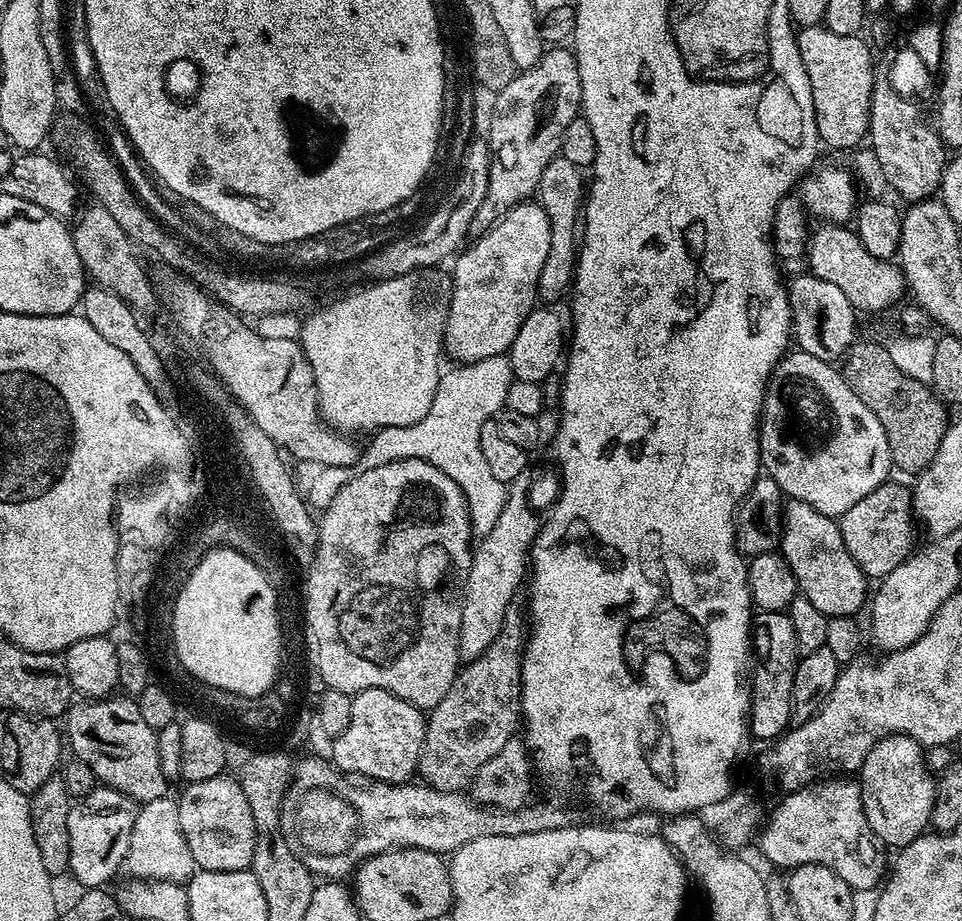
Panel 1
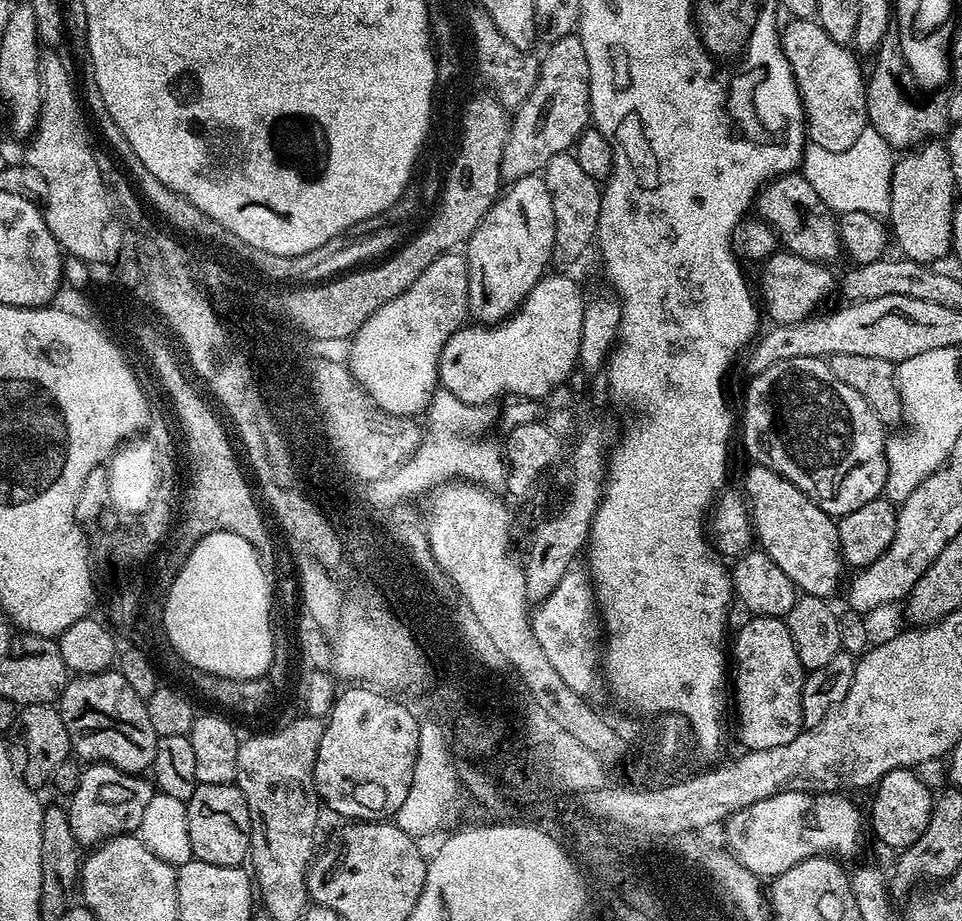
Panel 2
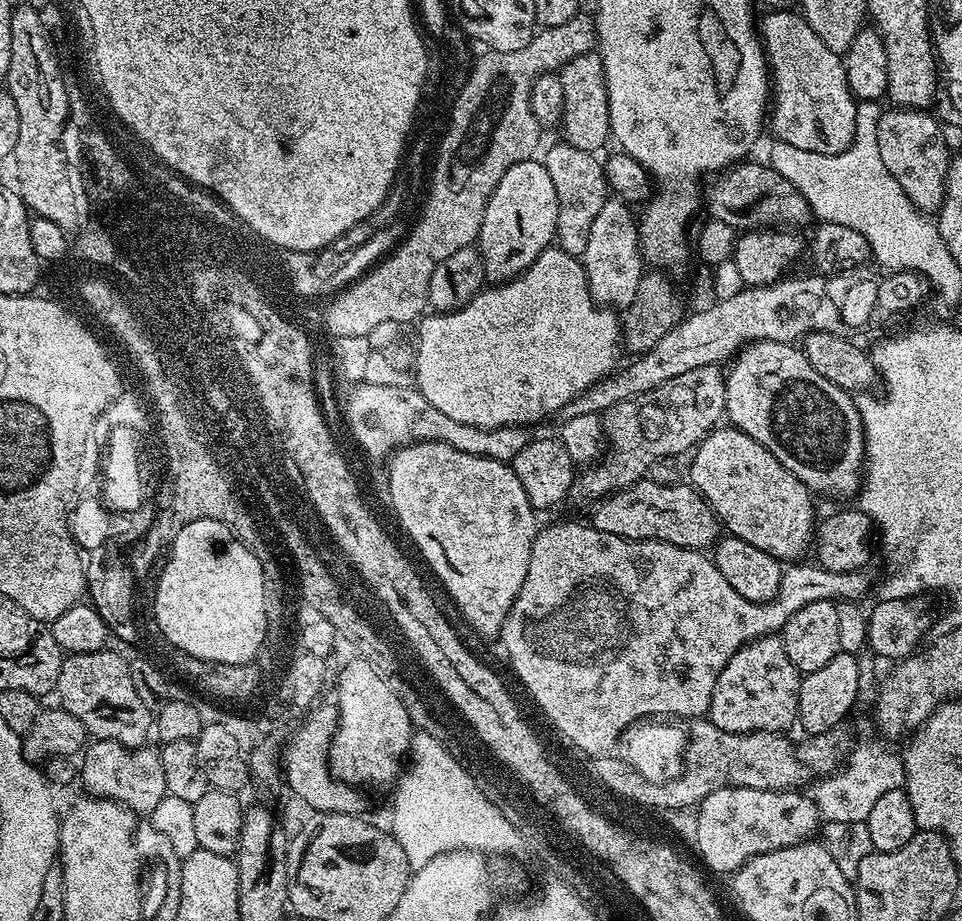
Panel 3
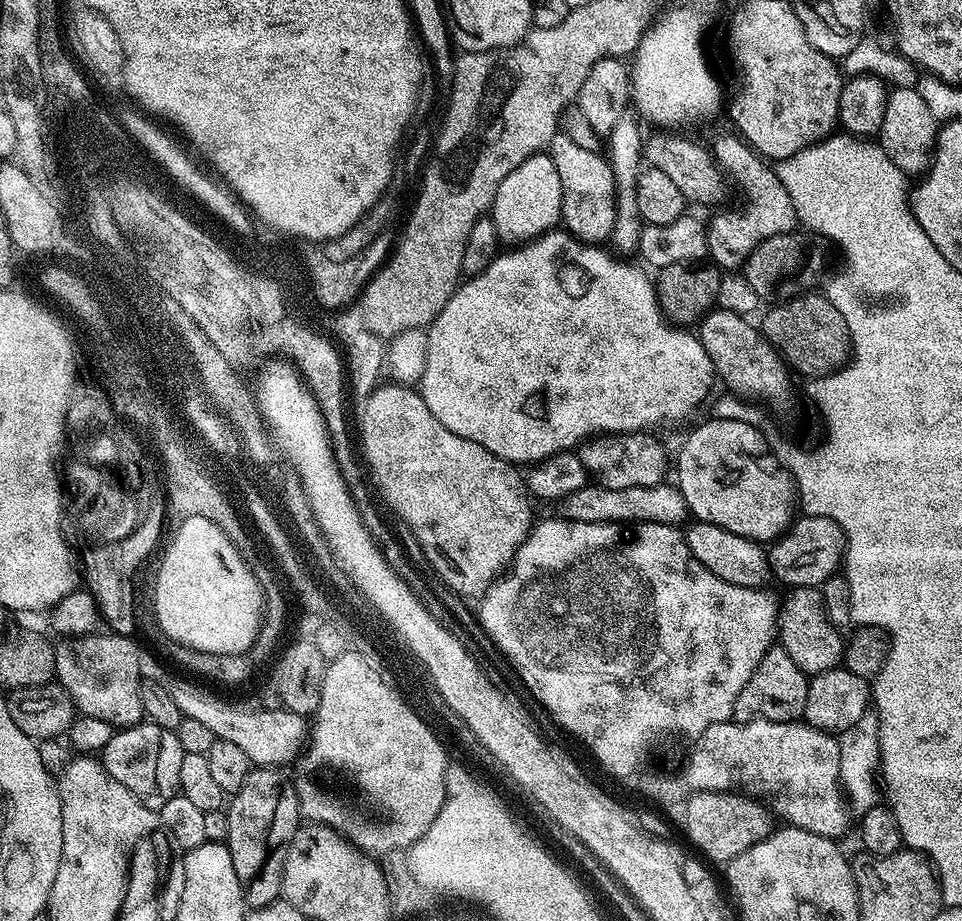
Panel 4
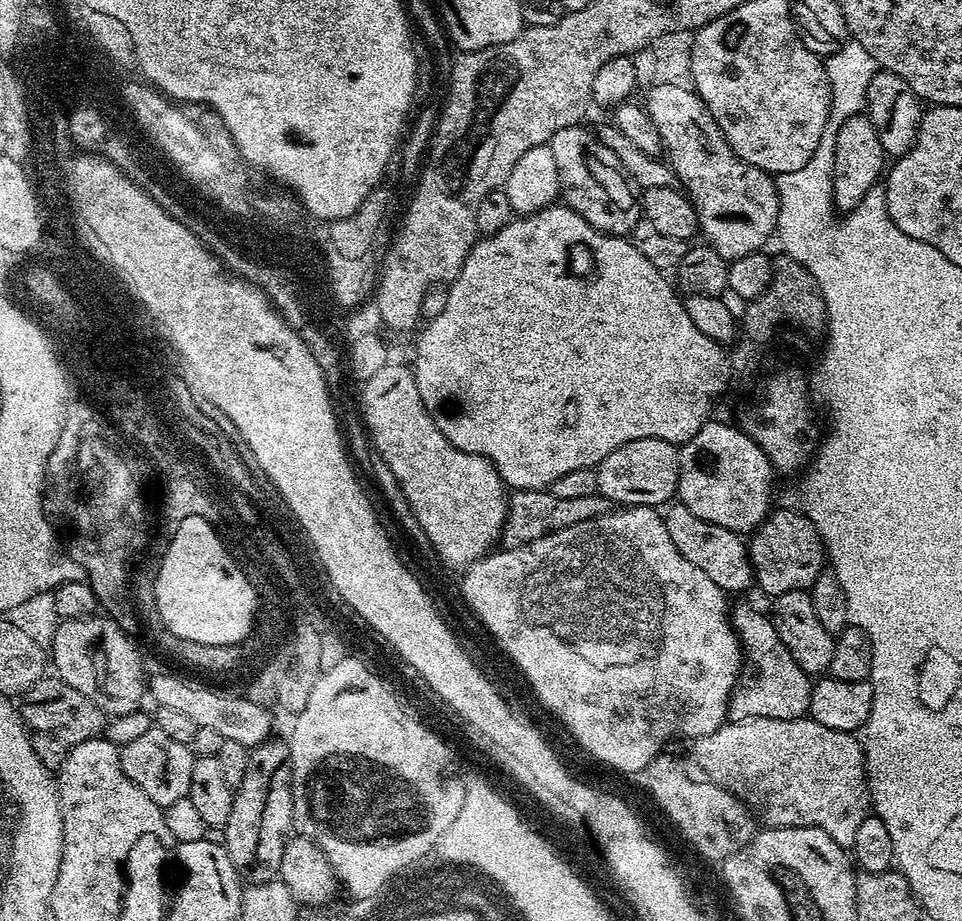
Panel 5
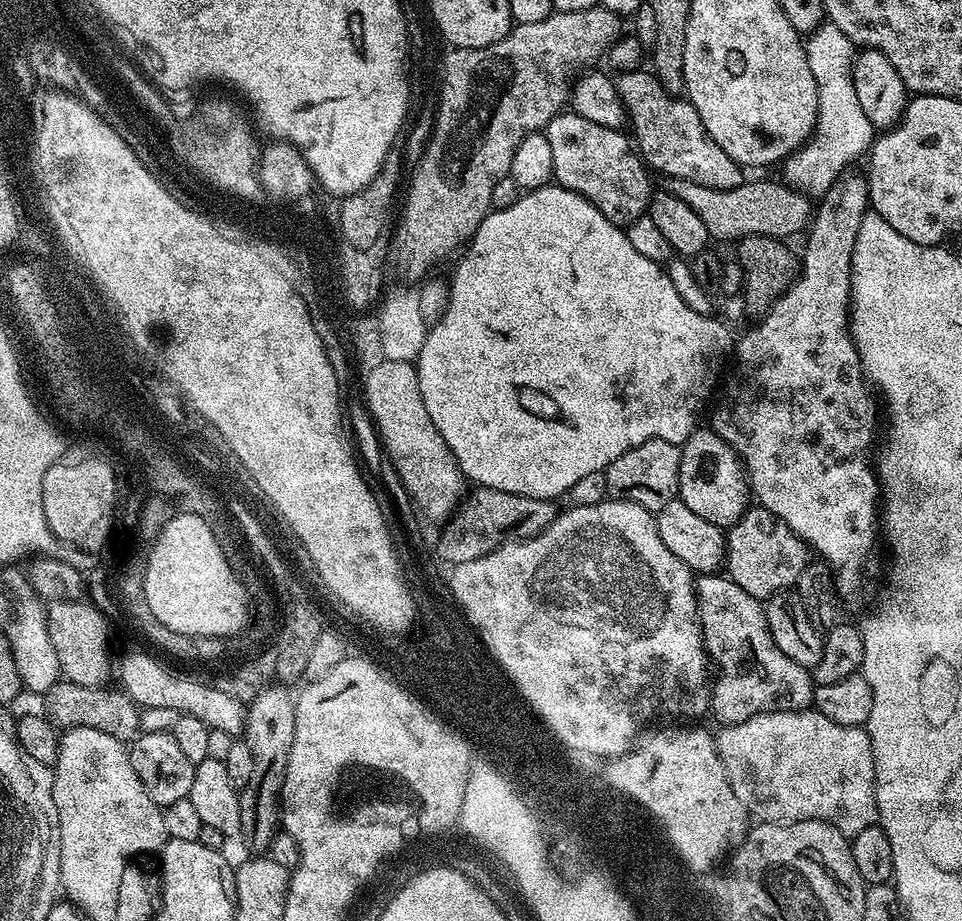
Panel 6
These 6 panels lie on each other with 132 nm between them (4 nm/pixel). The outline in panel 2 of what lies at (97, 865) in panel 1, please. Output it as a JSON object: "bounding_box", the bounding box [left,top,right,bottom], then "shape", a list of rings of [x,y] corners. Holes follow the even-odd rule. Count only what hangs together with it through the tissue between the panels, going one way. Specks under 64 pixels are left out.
{"bounding_box":[66,763,154,846],"shape":[[[89,763],[81,771],[78,790],[70,797],[66,811],[70,830],[80,846],[99,846],[113,836],[132,834],[139,829],[142,813],[150,806],[154,794],[151,779],[140,774],[123,772],[109,764]]]}

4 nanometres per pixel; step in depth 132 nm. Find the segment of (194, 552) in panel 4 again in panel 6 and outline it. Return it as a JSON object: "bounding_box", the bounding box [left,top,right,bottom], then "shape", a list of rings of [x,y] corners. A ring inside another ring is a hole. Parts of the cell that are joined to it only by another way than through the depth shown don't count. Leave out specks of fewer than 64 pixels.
{"bounding_box":[144,516,244,638],"shape":[[[176,516],[161,530],[160,536],[148,552],[144,578],[146,601],[158,621],[170,630],[186,635],[232,638],[232,627],[240,624],[244,605],[240,600],[240,587],[232,584],[232,575],[228,568],[224,568],[222,553],[216,552],[219,544],[211,533],[210,526],[202,526],[202,522],[200,517]]]}

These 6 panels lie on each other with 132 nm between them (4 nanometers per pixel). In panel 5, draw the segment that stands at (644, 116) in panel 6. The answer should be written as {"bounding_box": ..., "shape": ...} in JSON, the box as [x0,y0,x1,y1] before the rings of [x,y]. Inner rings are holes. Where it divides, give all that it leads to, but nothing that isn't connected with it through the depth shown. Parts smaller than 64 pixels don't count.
{"bounding_box":[646,86,780,262],"shape":[[[654,86],[647,89],[646,96],[648,96],[648,104],[646,103],[648,117],[652,119],[654,126],[658,126],[663,151],[672,166],[672,171],[676,174],[677,181],[696,205],[696,216],[700,220],[699,231],[702,236],[704,232],[707,246],[713,248],[727,262],[742,258],[751,252],[760,252],[763,244],[768,239],[773,239],[780,213],[775,179],[758,166],[743,160],[728,145],[718,122],[714,122],[710,110],[691,87]]]}

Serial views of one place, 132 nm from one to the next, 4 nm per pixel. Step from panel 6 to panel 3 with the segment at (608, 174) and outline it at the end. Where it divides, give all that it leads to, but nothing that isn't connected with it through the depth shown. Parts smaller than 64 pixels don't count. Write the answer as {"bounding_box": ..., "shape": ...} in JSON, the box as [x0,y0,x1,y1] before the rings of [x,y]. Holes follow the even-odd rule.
{"bounding_box":[542,142,610,258],"shape":[[[557,142],[545,156],[542,163],[554,182],[554,194],[558,194],[558,222],[556,223],[555,243],[566,254],[580,258],[589,241],[590,228],[594,218],[602,209],[603,203],[610,197],[608,180],[604,177],[601,161],[586,150],[578,150],[578,146],[570,146]]]}

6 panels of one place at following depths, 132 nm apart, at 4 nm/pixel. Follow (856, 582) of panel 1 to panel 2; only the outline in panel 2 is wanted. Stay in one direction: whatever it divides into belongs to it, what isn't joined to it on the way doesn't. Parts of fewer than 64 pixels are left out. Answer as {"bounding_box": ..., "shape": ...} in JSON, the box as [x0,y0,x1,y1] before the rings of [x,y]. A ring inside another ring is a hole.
{"bounding_box":[742,463,846,598],"shape":[[[753,463],[751,467],[744,476],[742,491],[752,514],[752,527],[759,547],[774,562],[778,562],[782,574],[786,574],[786,578],[790,578],[790,582],[803,595],[832,598],[840,584],[840,571],[845,571],[846,568],[840,554],[840,530],[837,521],[786,478],[758,463]]]}

